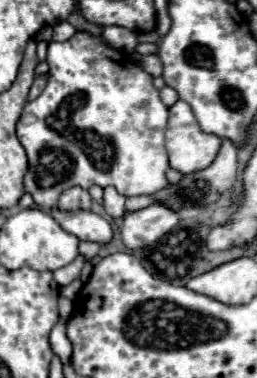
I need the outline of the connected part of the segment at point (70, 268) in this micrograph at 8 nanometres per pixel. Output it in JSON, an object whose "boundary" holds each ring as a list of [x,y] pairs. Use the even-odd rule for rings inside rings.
{"boundary":[[[78,256],[74,262],[57,269],[56,272],[54,272],[54,280],[56,280],[60,286],[66,286],[66,284],[70,284],[70,282],[78,278],[78,274],[80,274],[80,270],[82,270],[82,264],[84,264],[84,262],[86,262],[86,260],[84,260],[84,256]]]}

